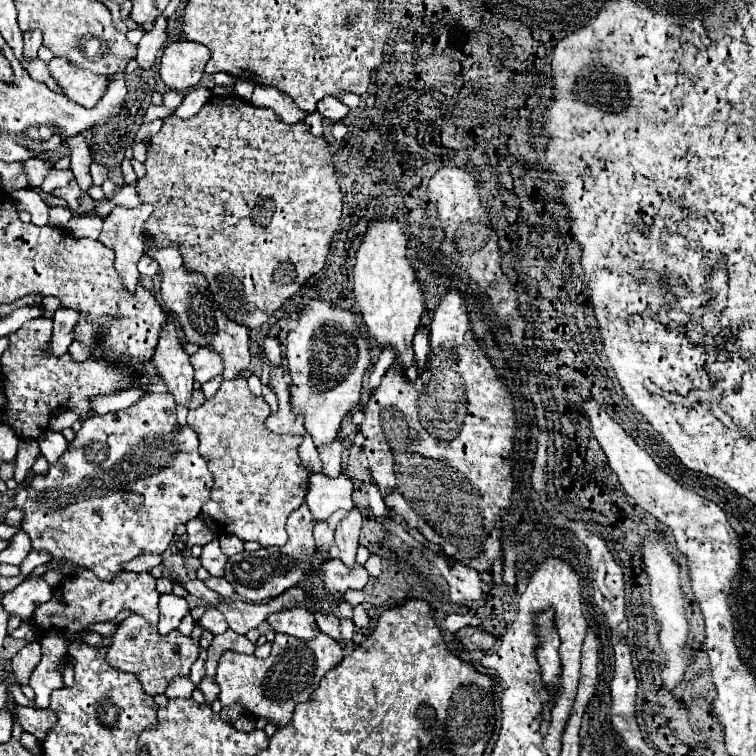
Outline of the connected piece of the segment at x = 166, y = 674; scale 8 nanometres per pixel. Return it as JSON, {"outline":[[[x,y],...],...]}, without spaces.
{"outline":[[[132,614],[119,625],[105,661],[115,669],[133,673],[147,695],[159,695],[165,693],[165,689],[175,677],[189,675],[189,669],[197,661],[197,655],[199,655],[199,643],[193,641],[191,637],[185,637],[179,631],[159,635],[157,625],[149,625],[145,623],[145,619]]]}

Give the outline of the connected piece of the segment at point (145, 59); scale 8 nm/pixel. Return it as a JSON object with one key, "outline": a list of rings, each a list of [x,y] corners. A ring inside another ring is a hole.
{"outline":[[[157,17],[157,21],[153,23],[153,29],[147,31],[137,45],[135,61],[139,63],[139,67],[153,65],[159,47],[163,47],[163,43],[165,43],[165,37],[167,37],[167,21],[163,17]]]}

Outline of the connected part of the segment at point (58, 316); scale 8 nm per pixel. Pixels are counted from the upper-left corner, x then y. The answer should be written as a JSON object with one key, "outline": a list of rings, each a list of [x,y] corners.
{"outline":[[[57,309],[53,315],[53,333],[51,333],[51,341],[49,347],[41,351],[41,355],[49,357],[61,357],[67,353],[67,347],[73,341],[73,327],[77,323],[77,311],[73,309]]]}

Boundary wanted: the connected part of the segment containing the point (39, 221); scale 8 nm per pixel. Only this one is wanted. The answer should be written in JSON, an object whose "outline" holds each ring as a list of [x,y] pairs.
{"outline":[[[17,189],[9,191],[9,197],[13,199],[13,205],[19,211],[27,211],[31,215],[31,223],[35,225],[47,225],[49,217],[49,208],[35,189]]]}

